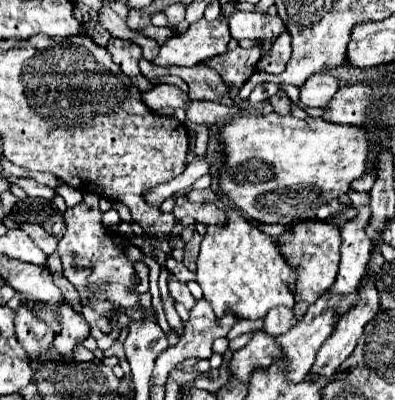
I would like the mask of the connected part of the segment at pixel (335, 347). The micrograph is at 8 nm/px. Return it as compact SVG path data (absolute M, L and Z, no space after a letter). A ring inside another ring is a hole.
M367 278L365 286L359 290L359 304L341 316L337 330L319 348L315 364L311 366L311 376L333 376L335 370L351 356L357 340L363 334L365 324L379 312L379 294L375 288L375 278Z

